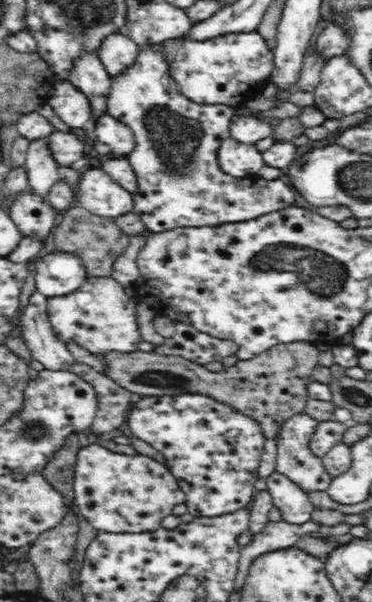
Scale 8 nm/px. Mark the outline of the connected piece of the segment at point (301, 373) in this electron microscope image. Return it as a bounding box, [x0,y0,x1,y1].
[93,341,319,439]

